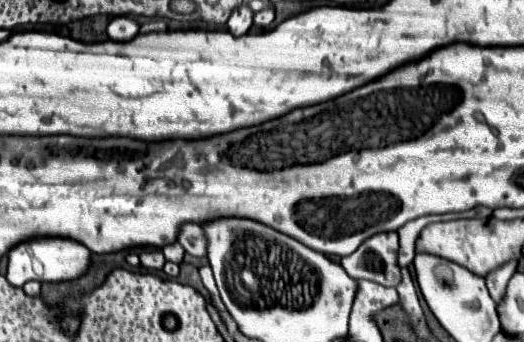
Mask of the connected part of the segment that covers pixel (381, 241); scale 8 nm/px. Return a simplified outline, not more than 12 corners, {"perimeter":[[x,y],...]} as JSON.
{"perimeter":[[397,233],[363,241],[341,265],[353,279],[401,283]]}

